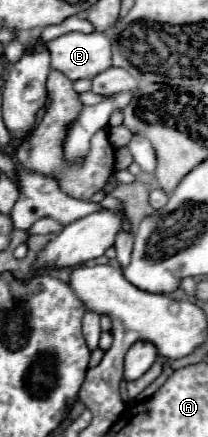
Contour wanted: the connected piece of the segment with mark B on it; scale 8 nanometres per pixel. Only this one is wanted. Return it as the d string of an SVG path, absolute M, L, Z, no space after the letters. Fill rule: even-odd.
M93 31L93 33L65 33L53 41L45 43L49 55L51 55L51 69L61 71L65 77L71 81L85 79L85 77L95 77L97 73L103 73L105 69L111 67L111 41L105 33Z

